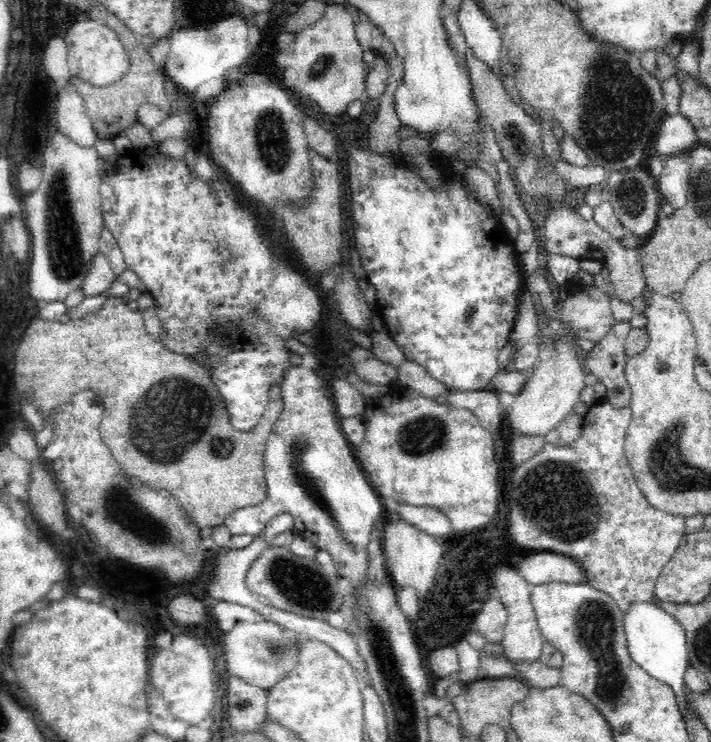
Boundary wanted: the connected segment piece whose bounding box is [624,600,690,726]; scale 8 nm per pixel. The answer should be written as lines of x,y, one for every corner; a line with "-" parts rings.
648,600
648,602
632,602
632,606
628,608
628,614
624,616
624,628
626,628
628,650
632,660
638,662
656,680
672,686
678,712
682,714
682,722
686,726
688,708
686,708
684,676
686,676
686,670
690,668
690,654
688,654
688,638
686,638
684,626
680,626
672,616
668,616
666,610
656,606
654,600

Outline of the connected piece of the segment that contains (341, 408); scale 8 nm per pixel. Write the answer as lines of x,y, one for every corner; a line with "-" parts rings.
334,380
332,384
332,394
334,394
334,406
336,414
340,418
352,418
352,416
362,416
366,412
368,400
362,396
362,392
348,380

